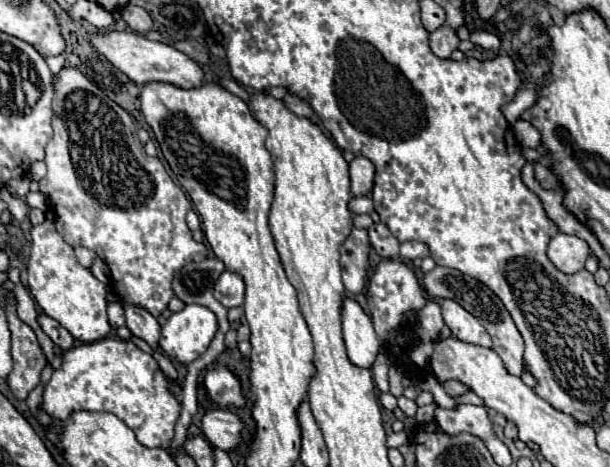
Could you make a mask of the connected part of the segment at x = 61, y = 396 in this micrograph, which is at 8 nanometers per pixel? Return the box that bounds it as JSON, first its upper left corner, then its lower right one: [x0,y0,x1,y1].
[42,338,180,448]

